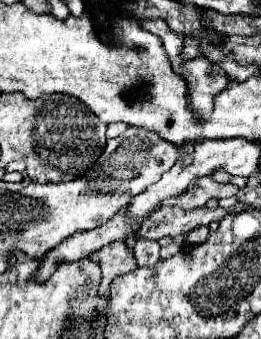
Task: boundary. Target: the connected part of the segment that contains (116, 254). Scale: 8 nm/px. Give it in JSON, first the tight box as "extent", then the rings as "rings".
{"extent":[89,242,137,296],"rings":[[[115,242],[99,252],[93,252],[89,256],[91,262],[97,262],[99,268],[101,268],[101,284],[97,288],[97,292],[101,296],[107,296],[107,290],[109,290],[109,284],[115,276],[119,274],[125,274],[125,272],[131,272],[137,268],[137,262],[135,262],[135,256],[127,250],[125,242]]]}

